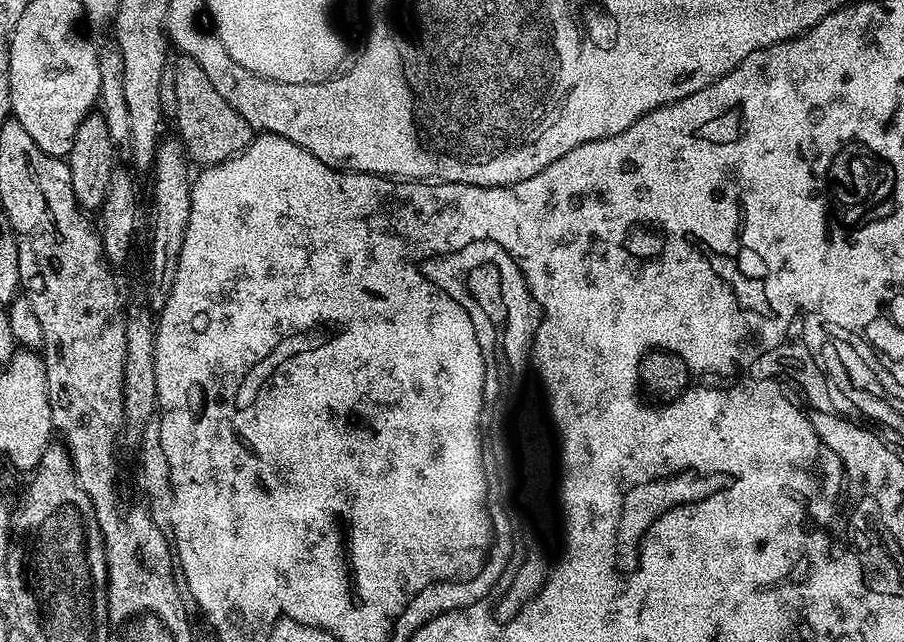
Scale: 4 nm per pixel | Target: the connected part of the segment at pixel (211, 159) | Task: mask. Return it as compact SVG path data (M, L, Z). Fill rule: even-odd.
M180 54L174 61L175 93L178 100L174 125L180 131L178 140L185 153L193 161L196 159L200 166L221 164L238 155L253 140L253 128L246 122L246 118L242 118L242 114L238 114L238 110L234 110L234 106L230 106L230 102L226 102L226 98L222 98L222 94L218 94L218 90L214 90L214 82L210 82L206 70L202 70L194 58Z

